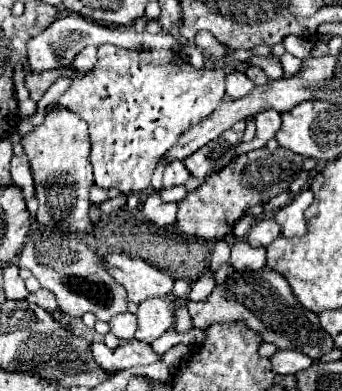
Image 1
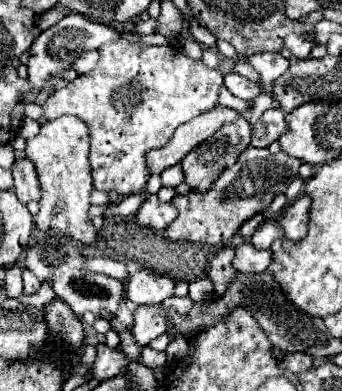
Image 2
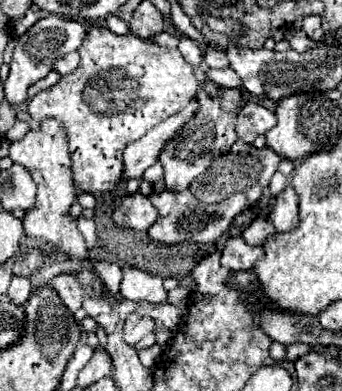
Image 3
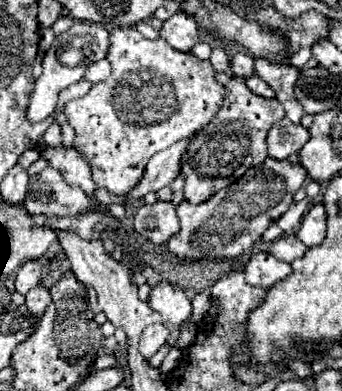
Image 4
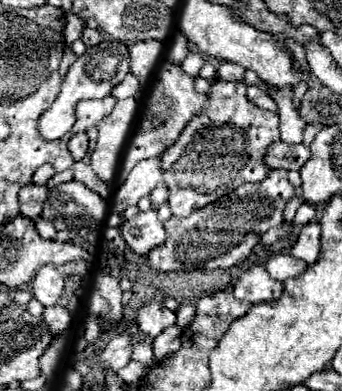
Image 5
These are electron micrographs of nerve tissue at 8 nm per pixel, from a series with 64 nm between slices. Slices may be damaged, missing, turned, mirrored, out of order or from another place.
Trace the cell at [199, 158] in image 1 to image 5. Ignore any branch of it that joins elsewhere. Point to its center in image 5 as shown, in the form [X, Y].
[225, 147]

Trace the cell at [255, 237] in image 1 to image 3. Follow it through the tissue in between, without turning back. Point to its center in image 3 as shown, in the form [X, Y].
[257, 232]

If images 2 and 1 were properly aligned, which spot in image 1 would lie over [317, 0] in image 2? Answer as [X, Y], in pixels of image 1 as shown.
[317, 0]

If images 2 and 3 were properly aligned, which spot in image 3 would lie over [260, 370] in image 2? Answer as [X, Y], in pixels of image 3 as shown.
[252, 362]

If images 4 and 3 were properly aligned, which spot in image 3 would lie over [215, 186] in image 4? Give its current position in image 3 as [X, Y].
[188, 176]

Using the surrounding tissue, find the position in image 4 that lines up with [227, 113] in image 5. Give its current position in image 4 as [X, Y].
[235, 101]

